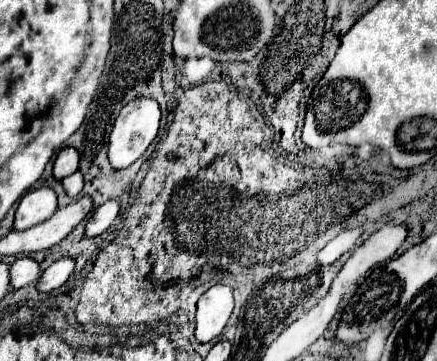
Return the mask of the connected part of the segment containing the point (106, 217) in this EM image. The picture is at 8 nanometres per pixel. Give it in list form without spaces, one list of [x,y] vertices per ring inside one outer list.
[[[111,199],[111,201],[103,203],[103,205],[89,217],[89,221],[87,221],[87,225],[85,225],[85,237],[93,239],[93,237],[105,233],[105,231],[111,227],[111,223],[115,221],[117,213],[119,213],[119,203],[117,203],[117,201]]]

